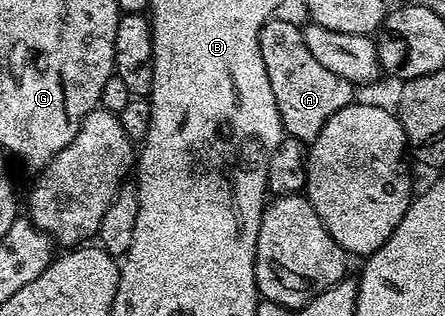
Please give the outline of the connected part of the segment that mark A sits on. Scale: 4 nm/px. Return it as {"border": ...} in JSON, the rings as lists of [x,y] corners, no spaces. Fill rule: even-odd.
{"border":[[[276,16],[269,18],[260,29],[262,64],[266,64],[270,88],[274,88],[274,100],[278,104],[285,135],[308,144],[320,135],[320,129],[334,112],[353,105],[354,87],[351,82],[342,80],[342,76],[322,68],[322,64],[310,56],[310,48],[306,48],[303,37],[280,38],[278,19]]]}

